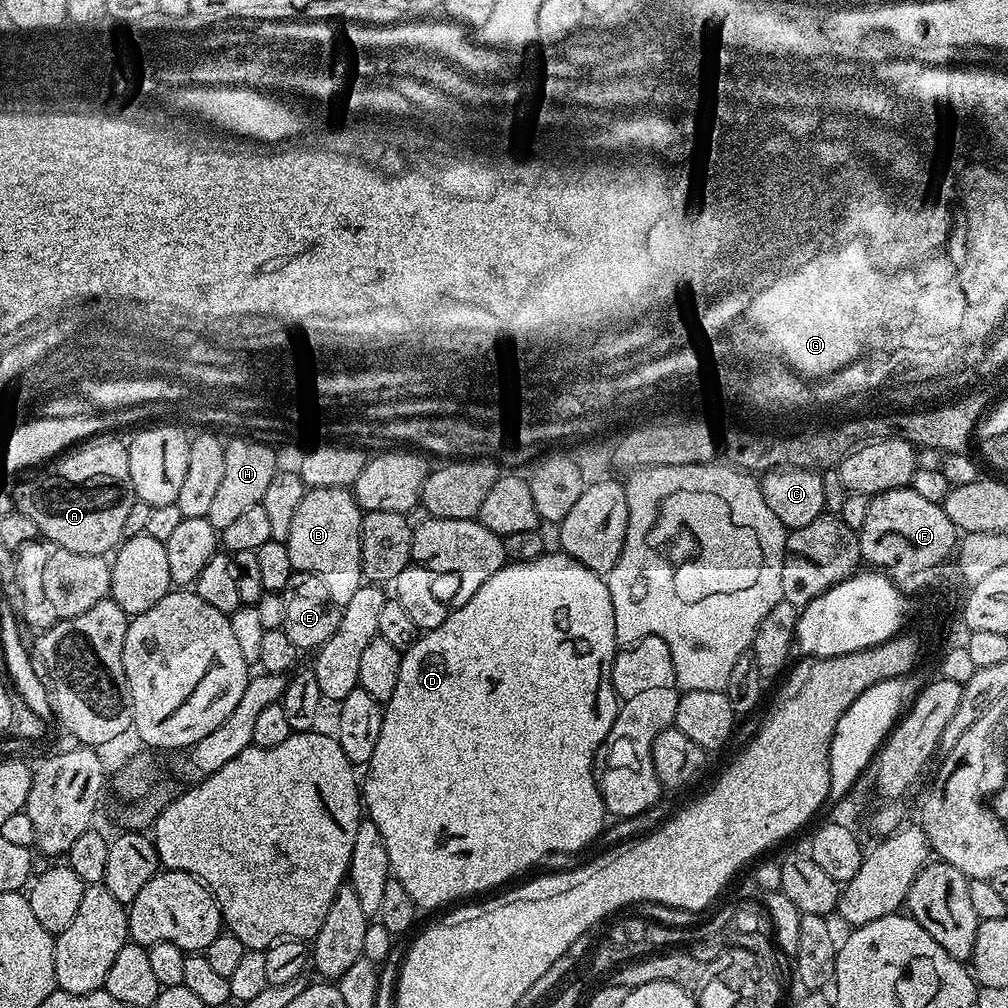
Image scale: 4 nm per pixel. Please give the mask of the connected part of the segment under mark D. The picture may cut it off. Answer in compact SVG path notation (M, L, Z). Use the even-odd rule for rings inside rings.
M548 550L548 551L545 551L545 553L544 553L544 555L543 555L543 556L539 556L539 557L538 557L538 558L534 558L534 559L533 559L533 560L531 560L531 561L530 561L530 562L508 562L508 563L505 563L505 565L504 565L504 567L502 567L502 568L499 568L499 569L498 569L498 571L496 571L496 572L495 572L495 573L494 573L494 574L490 574L490 578L486 578L486 582L482 582L482 586L478 586L478 590L474 590L474 598L470 598L470 599L469 599L469 600L468 600L468 601L466 601L466 602L465 602L465 603L464 603L464 604L456 604L456 605L455 605L455 607L453 607L453 608L452 608L452 609L451 609L451 611L449 611L449 614L448 614L448 617L447 617L447 618L446 618L446 622L442 622L442 626L434 626L434 630L430 630L430 631L429 631L429 632L426 632L426 633L423 633L423 634L420 634L420 635L417 635L417 637L416 637L416 640L415 640L415 642L413 642L413 644L411 644L411 646L409 646L409 647L408 647L408 649L406 649L406 650L405 650L405 652L404 652L404 653L403 653L403 654L402 654L402 655L401 655L401 658L400 658L400 669L399 669L399 670L398 670L398 686L394 686L394 694L393 694L393 695L392 695L392 696L391 696L391 697L390 697L390 699L389 699L389 700L388 700L388 701L387 701L387 702L386 702L386 703L385 703L385 704L384 704L384 705L383 705L383 710L384 710L384 717L383 717L383 718L382 718L382 730L381 730L381 731L380 731L380 733L379 733L379 734L378 734L378 746L374 746L374 754L373 754L373 755L372 755L372 757L370 757L370 759L368 759L368 763L367 763L367 765L366 765L366 771L368 771L368 777L366 777L366 778L365 778L365 780L364 780L364 777L363 777L363 780L362 780L362 804L363 804L363 807L364 807L364 808L365 808L365 809L366 809L366 816L367 816L367 819L370 819L370 820L372 820L372 821L373 821L373 822L374 822L374 826L378 826L378 834L382 834L382 842L386 842L386 854L387 854L387 855L388 855L388 867L389 867L389 869L390 869L390 872L391 872L391 875L392 875L392 876L393 876L393 877L394 877L394 879L396 879L396 880L397 880L397 881L398 881L398 882L402 882L402 886L406 886L406 894L410 894L410 898L414 898L414 902L415 902L415 903L416 903L416 906L417 906L417 909L420 909L420 910L424 910L424 908L440 908L440 907L442 907L442 906L443 906L443 904L448 904L448 903L449 903L449 904L448 904L448 905L451 905L451 904L452 904L452 903L453 903L453 902L460 902L460 901L463 901L463 900L464 900L464 899L465 899L465 898L472 898L472 897L475 897L475 896L472 896L472 895L474 895L474 894L475 894L475 892L488 892L488 891L489 891L489 892L488 892L488 893L491 893L491 892L492 892L492 891L493 891L493 890L496 890L496 889L492 889L492 890L491 890L491 888L496 888L496 887L498 887L498 886L499 886L499 884L504 884L504 883L506 883L506 882L507 882L507 880L508 880L508 879L510 879L510 878L511 878L511 876L516 876L516 875L518 875L518 874L519 874L519 872L524 872L524 871L526 871L526 870L527 870L527 868L528 868L528 867L530 867L530 866L531 866L531 864L536 864L536 863L538 863L538 862L539 862L539 860L540 860L540 859L542 859L542 858L543 858L543 856L548 856L548 855L550 855L550 854L551 854L551 852L580 852L580 851L582 851L582 850L583 850L583 848L584 848L584 847L586 847L586 846L587 846L587 844L588 844L588 843L590 843L590 842L591 842L591 840L592 840L592 839L594 839L594 838L595 838L595 836L596 836L596 835L598 835L598 834L599 834L599 832L600 832L600 831L602 831L602 830L603 830L603 828L604 828L604 816L605 816L605 817L606 817L606 809L605 809L605 806L604 806L604 800L603 800L603 799L602 799L602 797L601 797L601 796L600 796L600 785L599 785L599 783L598 783L598 776L597 776L597 773L596 773L596 772L595 772L595 771L594 771L594 765L595 765L595 764L596 764L596 763L597 763L597 760L598 760L598 753L599 753L599 750L600 750L600 746L601 746L601 744L603 744L603 743L604 743L604 739L606 739L606 738L607 738L607 736L608 736L608 735L609 735L609 734L610 734L610 730L611 730L611 729L612 729L612 727L613 727L613 726L614 726L614 722L615 722L615 721L616 721L616 709L617 709L617 707L618 707L618 693L617 693L617 692L616 692L616 691L614 691L614 689L613 689L613 688L612 688L612 661L613 661L613 660L615 660L615 659L616 659L616 653L617 653L617 651L618 651L618 645L617 645L617 642L616 642L616 631L615 631L615 630L614 630L614 602L610 602L610 590L609 590L609 589L608 589L608 581L607 581L607 579L605 579L605 577L604 577L604 576L603 576L603 575L601 575L601 573L598 573L598 572L595 572L595 571L594 571L594 570L590 570L590 569L589 569L589 568L587 568L587 567L586 567L586 566L582 566L582 562L578 562L578 561L577 561L577 560L575 560L575 559L574 559L574 558L570 558L570 557L569 557L569 556L568 556L568 555L567 555L567 554L565 554L565 552L563 552L563 550L555 550L555 551L556 551L556 552L552 552L552 550Z

